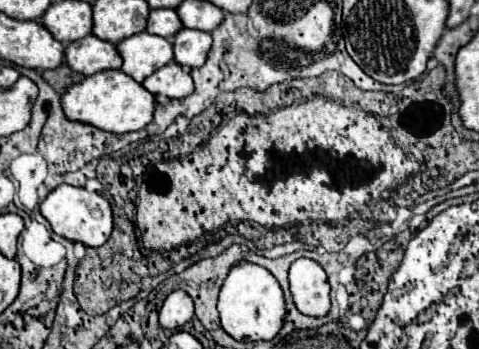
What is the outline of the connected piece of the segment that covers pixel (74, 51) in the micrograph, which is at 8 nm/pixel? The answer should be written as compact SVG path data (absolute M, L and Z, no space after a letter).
M88 34L82 40L70 42L66 46L66 64L74 72L90 76L96 72L120 68L122 56L112 42Z

